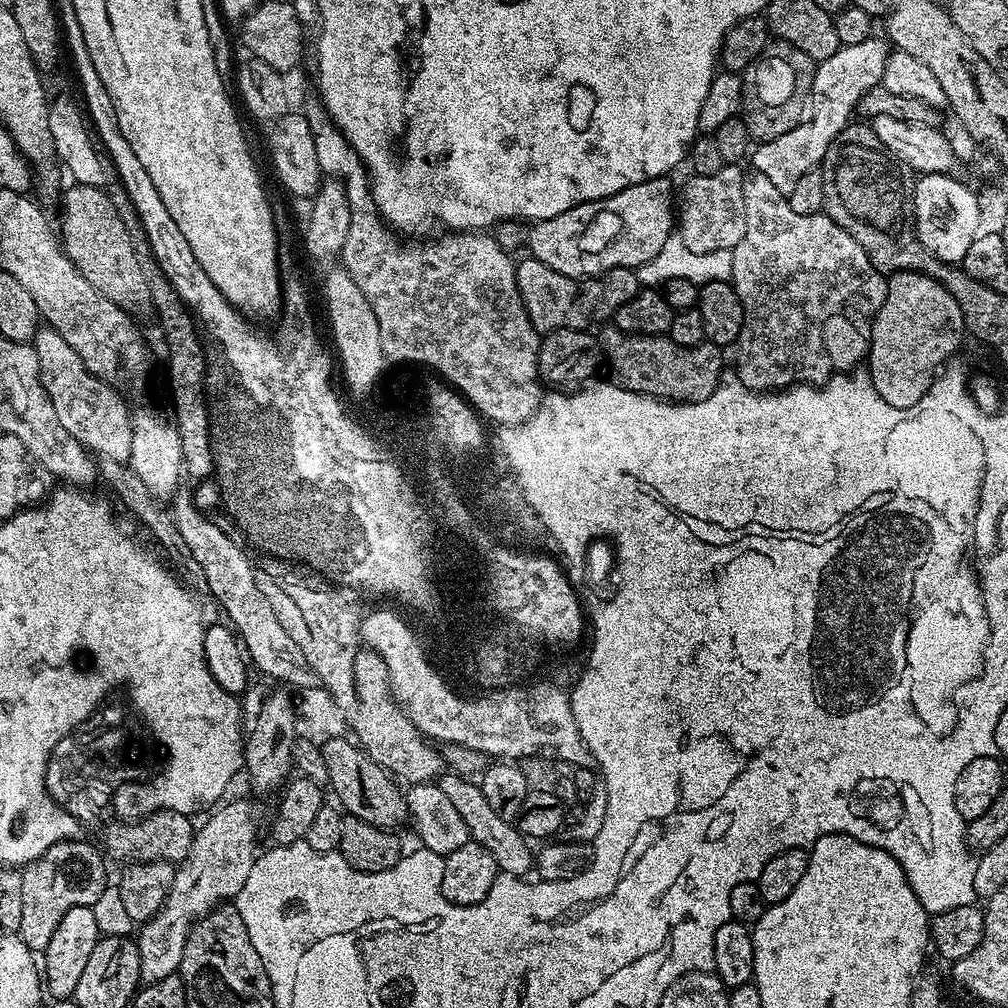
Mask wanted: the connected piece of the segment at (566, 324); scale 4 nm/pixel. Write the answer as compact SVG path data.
M524 258L524 261L516 264L516 281L530 322L541 334L556 332L559 328L587 329L592 326L588 324L595 320L607 321L642 288L631 268L615 268L599 278L575 280L558 274L558 270L550 270L550 266L531 258Z

